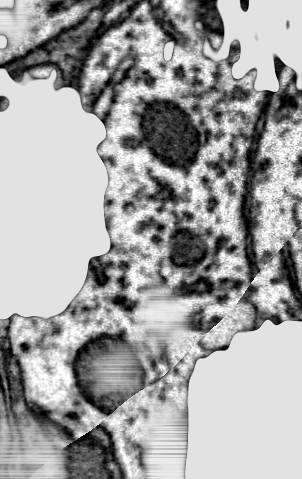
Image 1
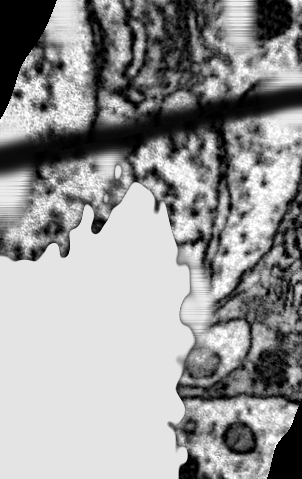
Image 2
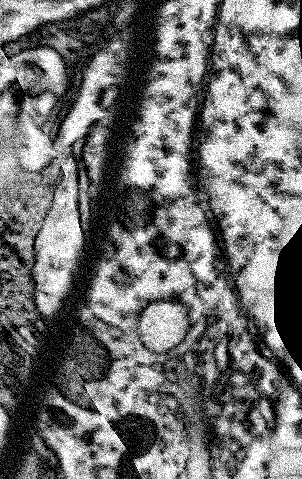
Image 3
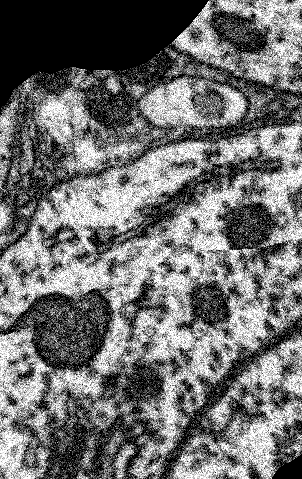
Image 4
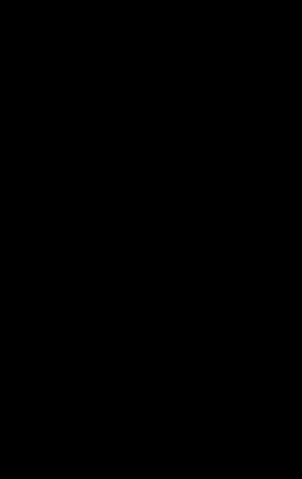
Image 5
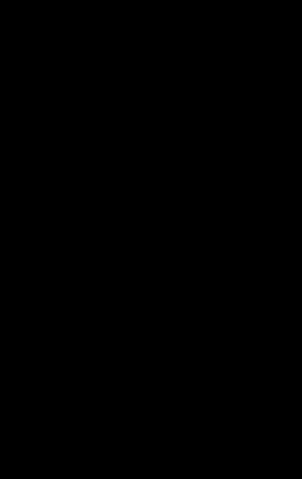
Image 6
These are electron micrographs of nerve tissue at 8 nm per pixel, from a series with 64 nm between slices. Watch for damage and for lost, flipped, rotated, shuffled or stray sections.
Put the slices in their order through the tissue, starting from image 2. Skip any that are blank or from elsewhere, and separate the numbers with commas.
2, 3, 1, 4

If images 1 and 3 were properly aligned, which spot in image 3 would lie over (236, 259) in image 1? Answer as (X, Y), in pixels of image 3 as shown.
(190, 219)

